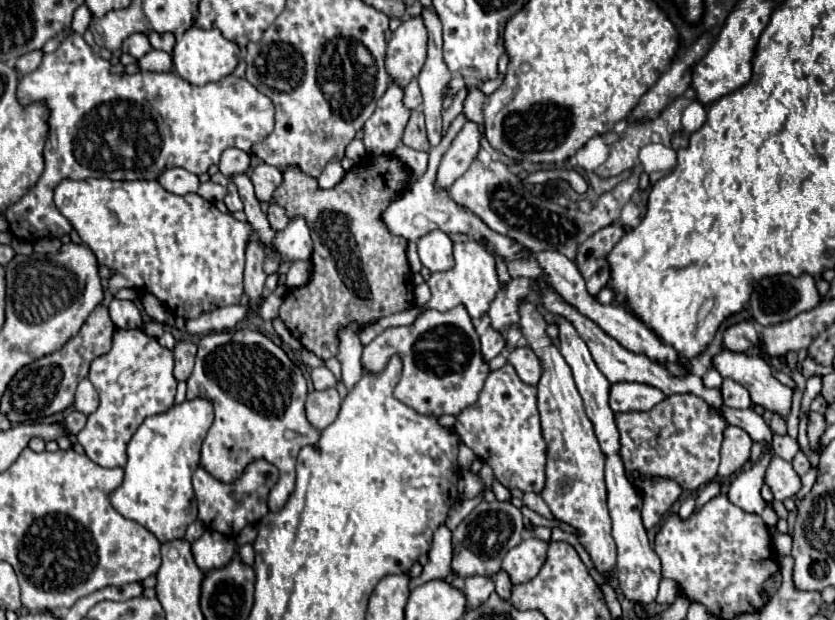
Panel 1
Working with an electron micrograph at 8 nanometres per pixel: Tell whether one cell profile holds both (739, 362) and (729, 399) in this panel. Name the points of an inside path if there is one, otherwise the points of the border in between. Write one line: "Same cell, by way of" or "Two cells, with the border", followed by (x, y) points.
Two cells, with the border (723, 378), (733, 379), (734, 382), (740, 383), (745, 387), (750, 393), (753, 405)

